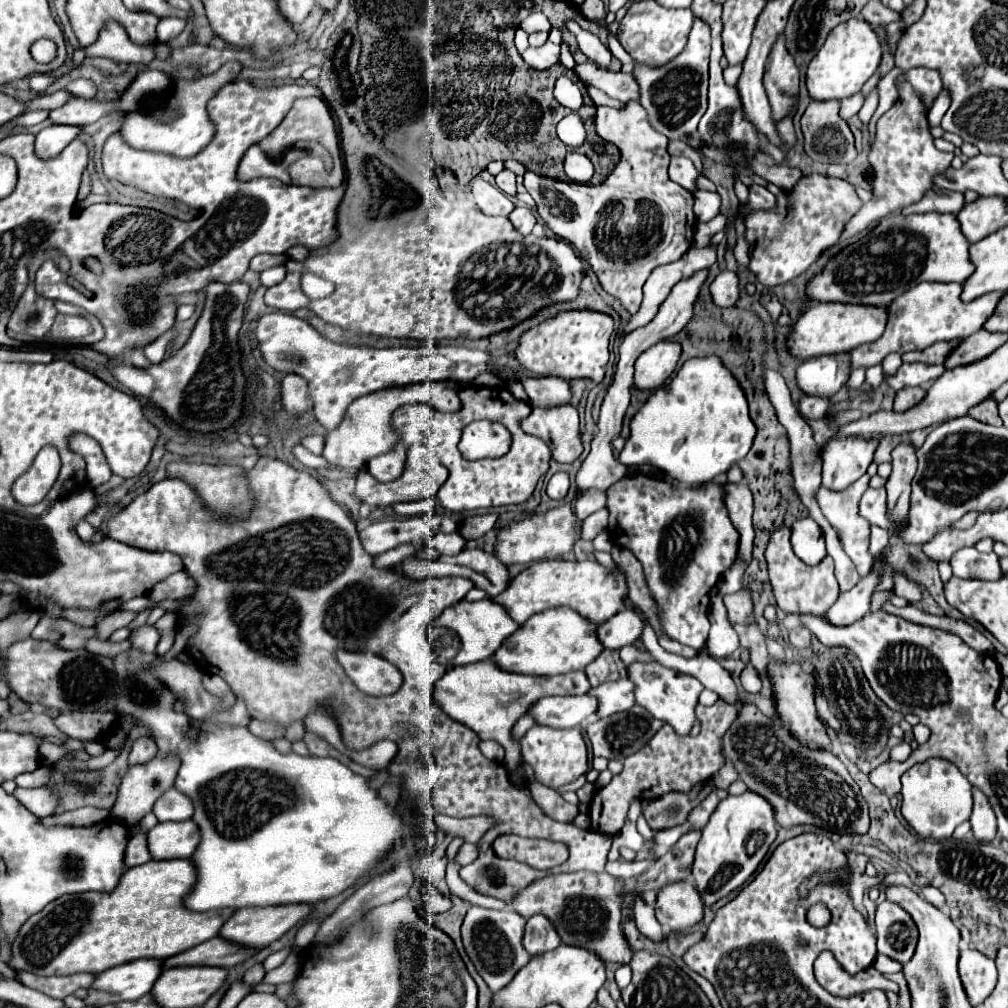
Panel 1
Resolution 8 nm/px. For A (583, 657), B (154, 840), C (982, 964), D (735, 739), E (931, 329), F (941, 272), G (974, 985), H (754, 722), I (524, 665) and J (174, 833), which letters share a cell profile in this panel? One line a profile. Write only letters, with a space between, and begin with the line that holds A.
A I
B J
C G
D H
E
F

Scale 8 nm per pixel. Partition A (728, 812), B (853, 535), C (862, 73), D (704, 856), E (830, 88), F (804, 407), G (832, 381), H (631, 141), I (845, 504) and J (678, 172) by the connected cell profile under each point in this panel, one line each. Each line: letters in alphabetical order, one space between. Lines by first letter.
A D
B I
C E
F
G
H
J

